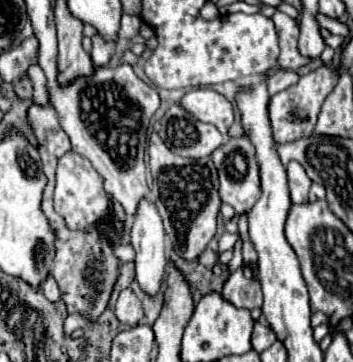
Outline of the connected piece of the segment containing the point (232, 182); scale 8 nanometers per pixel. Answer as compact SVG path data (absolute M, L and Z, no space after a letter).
M247 135L227 139L219 149L213 151L213 163L219 169L219 195L223 203L229 203L237 213L247 213L255 201L261 197L259 183L259 161L255 155L255 147Z

